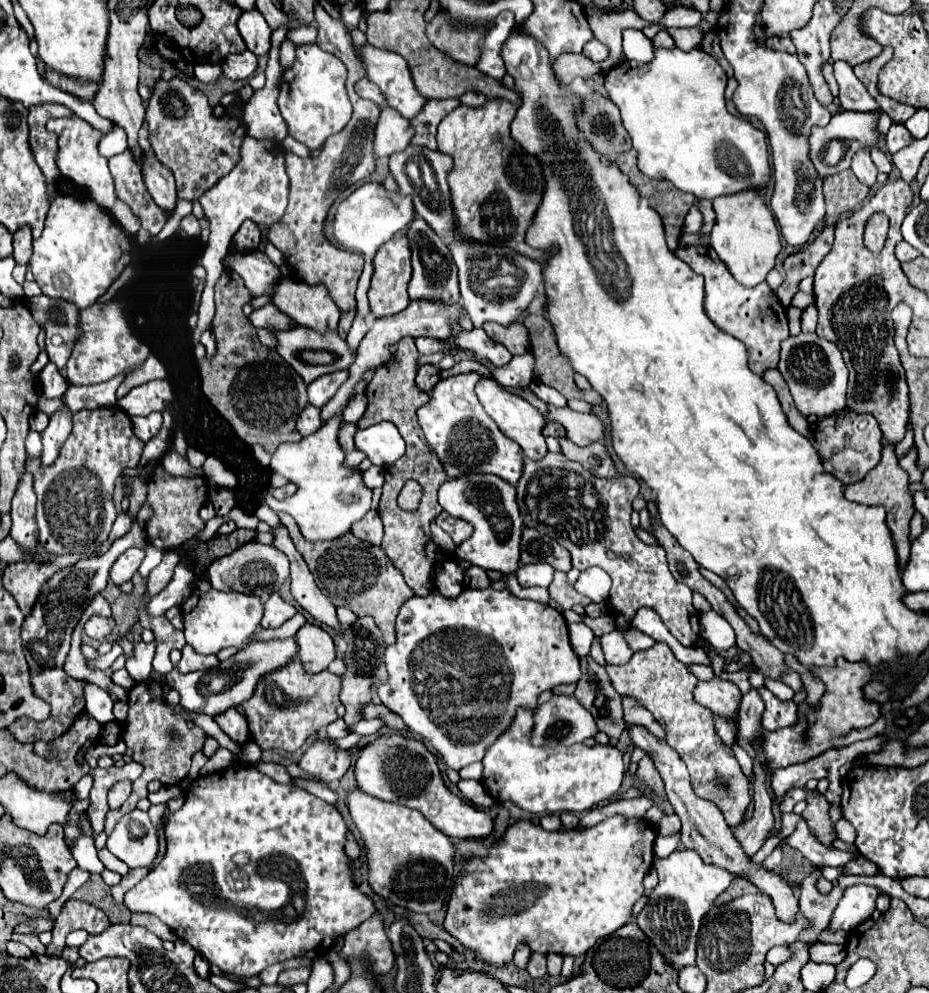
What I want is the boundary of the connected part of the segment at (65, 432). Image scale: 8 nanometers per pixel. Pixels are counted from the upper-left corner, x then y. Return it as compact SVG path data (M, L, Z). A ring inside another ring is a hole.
M63 404L59 408L59 412L55 412L51 416L49 426L41 434L43 436L43 458L41 458L43 466L53 464L53 460L59 456L59 448L71 434L71 416L73 416L73 412L69 410L67 404Z

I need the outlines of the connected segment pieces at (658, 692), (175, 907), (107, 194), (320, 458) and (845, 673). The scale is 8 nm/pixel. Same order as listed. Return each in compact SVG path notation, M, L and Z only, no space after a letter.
M663 642L635 652L633 658L623 666L607 664L605 668L613 682L613 688L621 696L635 698L663 726L663 730L667 732L667 744L679 754L691 774L691 786L695 794L699 798L715 802L731 828L739 826L751 802L749 780L743 774L731 748L727 748L723 740L719 740L713 728L713 714L695 702L693 690L699 682L695 674L683 662L675 660L671 648Z
M241 766L241 768L225 768L223 772L201 776L191 782L187 794L185 794L185 804L181 810L171 814L165 820L165 834L167 834L167 854L163 862L149 872L135 888L131 888L125 894L125 906L131 912L151 912L159 920L163 920L181 940L189 942L205 960L211 964L217 964L221 972L231 972L237 976L257 976L263 968L285 962L293 956L307 956L307 958L317 958L323 956L333 948L333 940L337 936L343 936L345 932L357 928L363 924L369 916L373 916L375 906L373 900L359 890L359 886L353 880L353 870L351 870L351 858L345 854L345 834L347 826L339 810L325 800L309 794L307 790L295 786L295 784L277 784L263 772L259 772L255 766Z
M69 116L69 118L55 118L47 122L47 130L57 134L57 166L61 170L63 176L67 176L72 182L77 184L79 190L87 190L89 196L93 200L97 200L97 204L101 204L103 208L107 208L109 212L115 214L115 218L121 222L121 226L131 232L137 234L139 226L139 218L131 212L131 208L127 208L127 204L123 204L123 200L117 198L115 194L115 186L113 186L113 176L107 168L107 158L99 154L97 144L103 136L103 132L95 130L91 124L83 122L79 116Z
M341 418L329 420L315 434L305 436L297 444L281 444L271 458L271 470L283 474L293 484L299 486L297 494L285 498L271 506L275 512L287 512L295 518L301 528L301 534L309 542L333 540L351 530L351 524L361 520L371 508L372 490L369 490L357 468L343 466L343 450L337 442L337 432L341 426Z
M837 660L837 666L833 668L813 668L811 670L819 680L827 686L827 692L817 708L807 706L805 702L799 706L799 722L793 728L783 728L775 732L765 732L763 748L767 752L769 770L785 768L791 764L799 764L805 760L811 760L819 756L821 752L833 748L831 740L837 736L847 734L851 728L865 728L871 726L879 718L879 706L869 704L863 696L863 686L873 676L873 668L867 664L853 664L847 660Z

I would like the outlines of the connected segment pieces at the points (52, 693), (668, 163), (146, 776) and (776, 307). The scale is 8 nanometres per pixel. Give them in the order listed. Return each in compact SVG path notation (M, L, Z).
M137 520L133 522L131 530L125 536L117 538L111 544L109 552L105 552L103 556L97 556L97 558L83 558L73 566L61 568L41 588L31 614L25 618L25 622L21 626L21 638L23 638L25 658L27 658L29 672L31 672L33 692L35 692L35 696L39 696L41 700L51 704L51 716L43 722L35 722L31 718L15 720L15 724L11 724L11 728L9 728L9 732L17 740L21 740L21 742L37 742L37 740L49 742L53 738L59 738L61 734L65 734L69 730L69 726L75 722L75 718L85 710L83 682L67 676L63 670L63 662L69 652L71 634L73 634L79 618L83 616L87 604L91 602L91 598L95 594L99 594L107 586L111 566L131 546L147 546L143 526L139 526Z
M657 48L655 58L649 64L617 66L609 70L604 82L607 96L621 110L623 124L633 138L633 148L637 150L637 168L645 176L669 180L675 188L681 192L691 192L699 200L715 200L719 196L731 196L745 190L763 192L769 186L771 166L765 134L751 122L743 122L741 118L729 114L723 96L727 74L713 56L701 50L683 52L679 48Z
M147 682L135 684L129 690L127 702L129 702L129 712L127 712L121 738L133 750L133 760L143 766L143 774L132 783L132 792L127 801L117 810L109 810L107 822L105 822L107 836L113 832L119 818L135 810L139 800L147 797L147 786L151 780L159 780L165 786L179 784L189 772L193 754L199 752L207 740L207 734L199 726L191 724L185 716L175 712L163 698L153 698Z
M681 246L675 250L675 256L685 260L697 274L705 276L705 312L715 322L715 326L737 340L741 340L749 352L749 366L755 374L763 376L765 370L777 368L779 364L779 350L781 342L789 336L789 322L787 312L783 304L779 302L777 294L769 288L767 282L755 286L755 288L743 288L731 272L727 272L727 266L711 254L711 246Z

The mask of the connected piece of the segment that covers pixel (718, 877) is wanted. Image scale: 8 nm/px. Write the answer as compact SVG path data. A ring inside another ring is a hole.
M675 850L667 858L659 858L655 862L655 870L659 874L657 888L649 894L649 900L641 914L635 918L639 928L647 934L647 938L663 952L665 960L675 968L685 968L695 964L695 942L701 926L701 918L713 906L715 898L727 890L735 876L731 872L707 866L697 852L691 850Z

